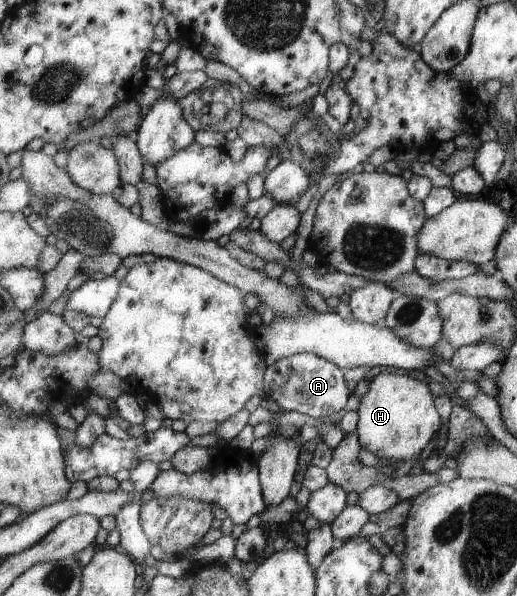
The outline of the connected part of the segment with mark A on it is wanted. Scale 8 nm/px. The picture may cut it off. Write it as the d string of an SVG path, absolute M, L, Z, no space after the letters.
M299 353L271 364L265 373L265 396L271 397L285 412L296 411L327 419L347 407L352 391L345 379L346 370L313 353Z

